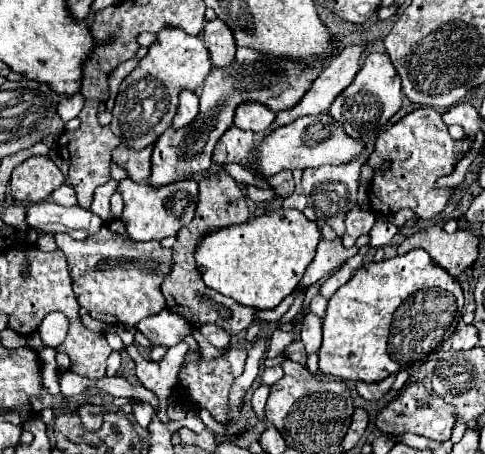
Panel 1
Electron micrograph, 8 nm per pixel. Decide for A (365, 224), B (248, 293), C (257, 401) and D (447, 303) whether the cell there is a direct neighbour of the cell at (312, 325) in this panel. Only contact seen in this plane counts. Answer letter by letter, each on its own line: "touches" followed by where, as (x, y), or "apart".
A: apart
B: apart
C: apart
D: touches (321, 335)

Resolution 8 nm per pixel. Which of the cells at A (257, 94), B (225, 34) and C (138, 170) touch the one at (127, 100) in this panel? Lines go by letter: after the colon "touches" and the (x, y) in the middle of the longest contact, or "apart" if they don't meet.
A: touches (206, 76)
B: touches (208, 51)
C: touches (135, 148)

